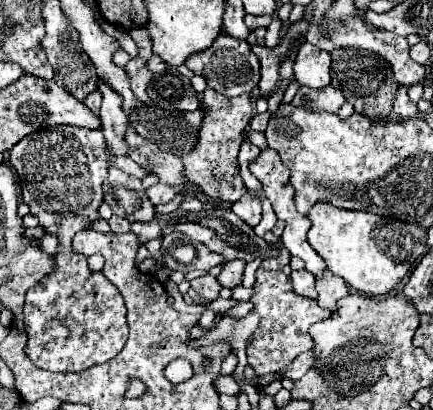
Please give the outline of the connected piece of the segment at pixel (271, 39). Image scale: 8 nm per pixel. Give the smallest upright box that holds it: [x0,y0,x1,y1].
[265,18,281,48]

